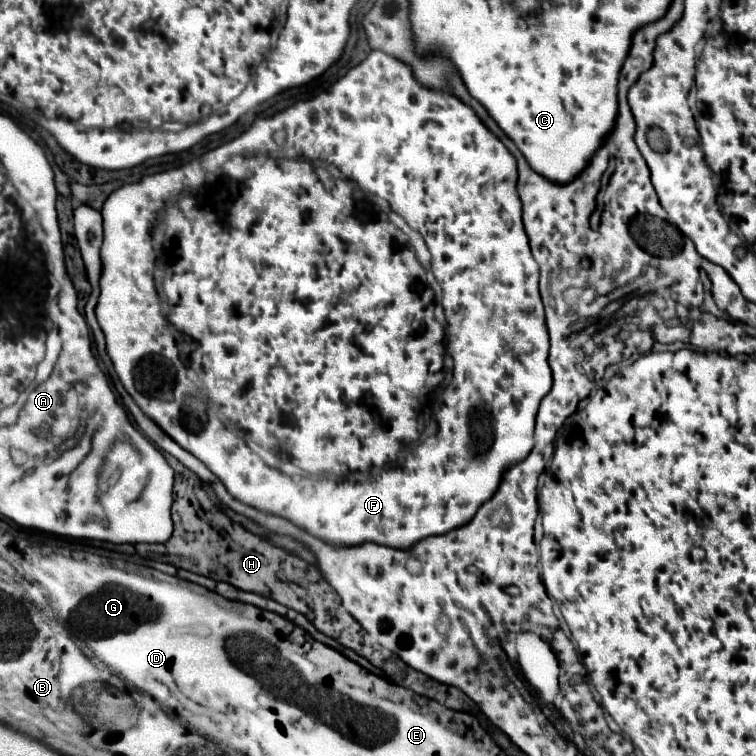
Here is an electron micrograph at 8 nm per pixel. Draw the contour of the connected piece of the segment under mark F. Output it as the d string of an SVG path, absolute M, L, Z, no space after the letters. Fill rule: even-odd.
M372 51L358 67L348 71L346 77L336 81L328 91L322 91L308 101L298 101L296 105L274 117L258 119L246 133L242 133L234 141L206 151L182 166L152 174L152 177L144 177L142 183L124 185L106 199L102 207L104 275L100 279L102 293L100 303L96 307L96 317L106 335L106 349L124 389L136 399L140 409L148 417L152 417L152 421L158 423L164 433L168 433L180 447L196 455L210 471L214 471L214 475L226 483L232 497L240 499L242 503L260 507L262 511L284 515L286 519L292 519L296 525L304 527L308 533L320 535L320 539L328 539L328 543L356 545L372 541L396 549L408 549L428 535L442 535L452 527L468 523L468 519L472 519L472 515L478 511L480 503L488 501L496 493L496 487L500 485L500 475L512 463L520 463L520 459L524 459L524 455L528 455L528 451L532 449L538 405L542 397L548 395L548 391L552 389L552 373L548 367L548 329L544 321L544 305L538 291L540 269L530 253L528 237L524 233L520 211L522 203L516 193L516 179L518 171L514 155L482 123L482 119L474 113L472 107L462 103L450 91L438 91L420 85L414 79L412 67L404 61L386 55L384 51ZM367 191L378 195L380 199L386 199L394 213L382 201L378 205L388 217L380 209L376 209L366 199ZM226 197L234 198L230 207L223 207L223 202L228 200ZM158 219L166 223L166 233L178 241L178 259L168 265L168 275L161 281L165 315L162 313L162 301L156 291L153 277L159 268L159 256L154 253L150 240L153 231L158 230ZM216 261L218 265L222 265L222 271L226 269L226 277L222 279L216 279ZM440 287L444 313L440 305L436 305L434 313L434 295L436 299L440 299ZM444 315L448 323L446 339L452 355L445 355L445 360L442 327ZM453 367L454 379L446 387L444 405L436 413L438 433L421 441L422 429L432 419L428 405L434 389L442 381L442 369L450 375ZM188 393L194 395L196 405L184 403L184 397Z

